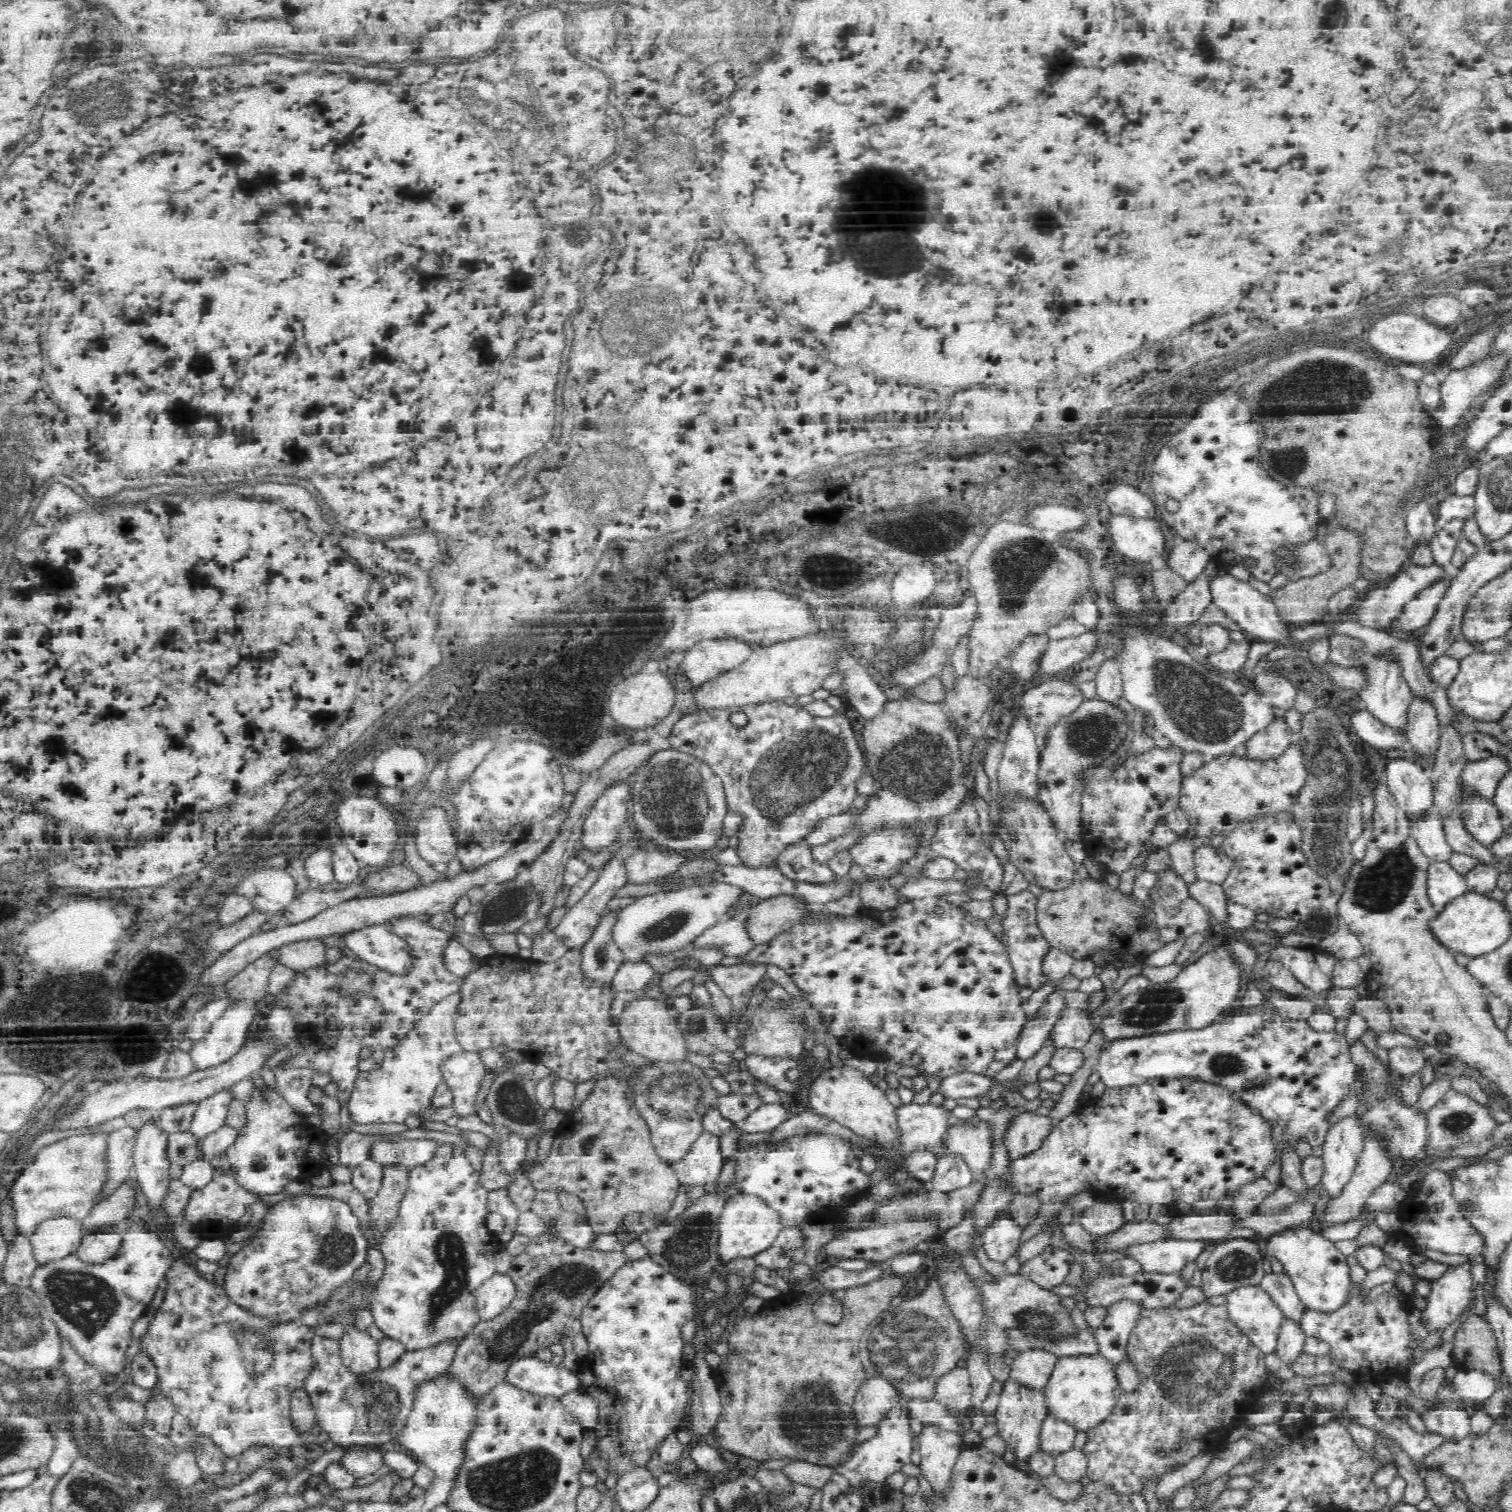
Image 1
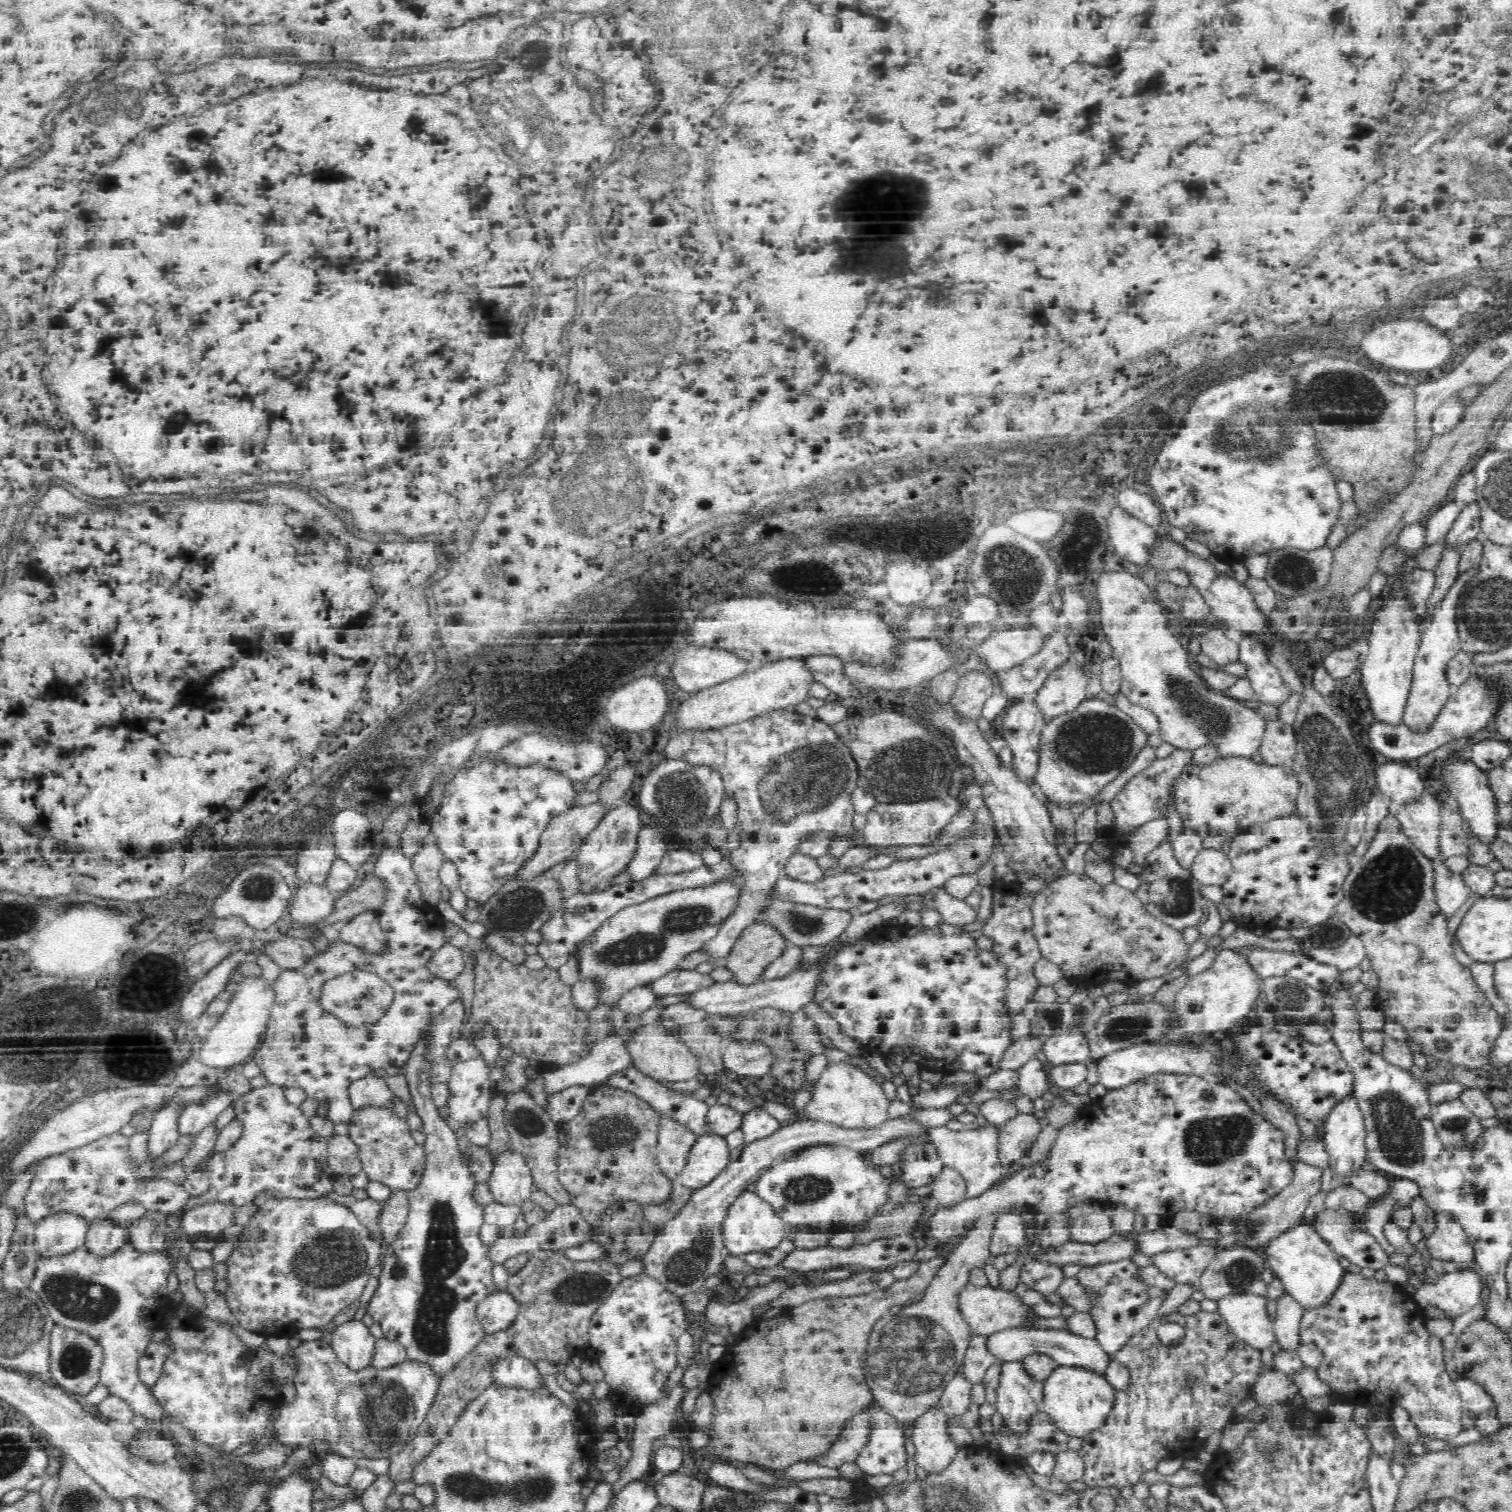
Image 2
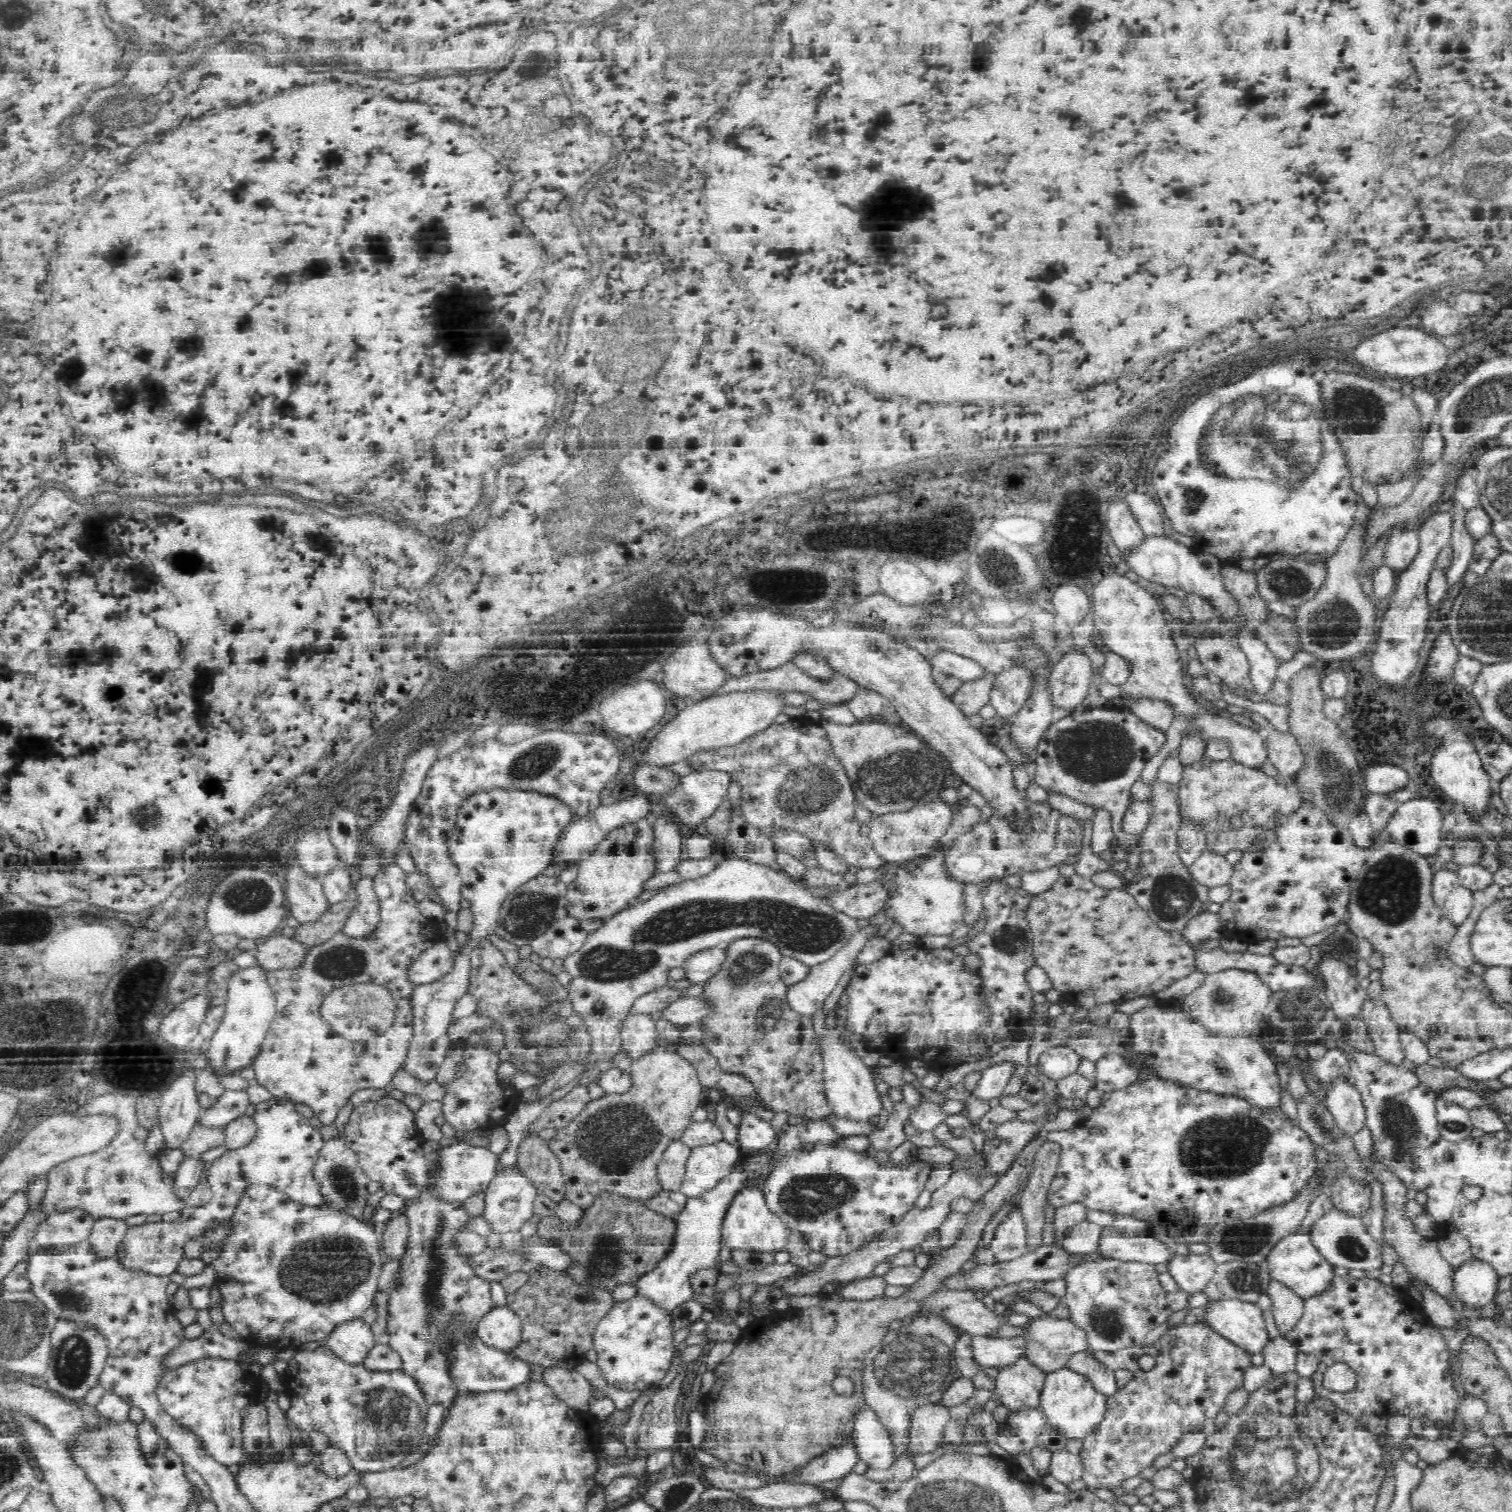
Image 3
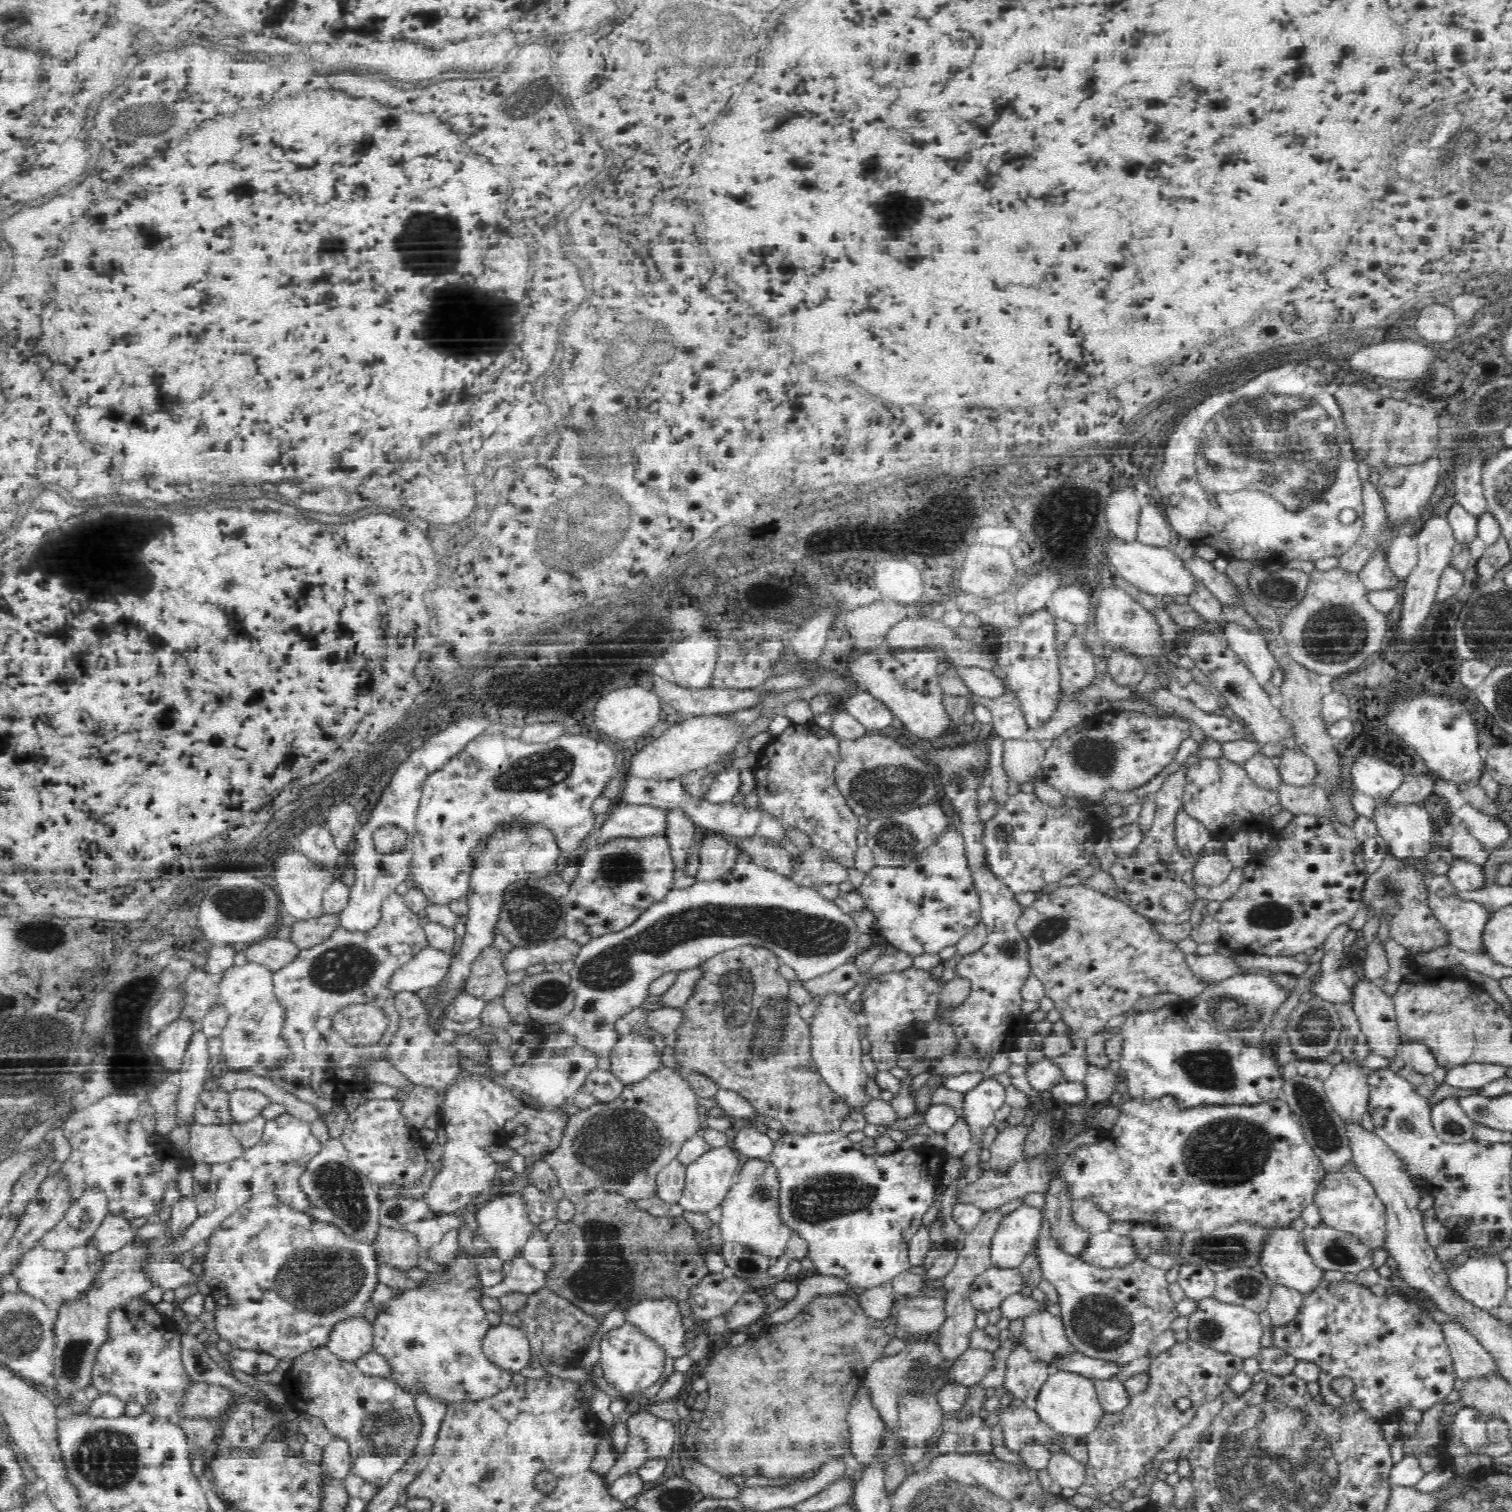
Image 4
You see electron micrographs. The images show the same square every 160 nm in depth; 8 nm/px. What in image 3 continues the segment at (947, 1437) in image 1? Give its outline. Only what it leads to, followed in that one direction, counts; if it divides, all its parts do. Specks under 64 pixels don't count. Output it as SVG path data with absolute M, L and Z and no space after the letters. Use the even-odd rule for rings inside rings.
M929 1403L913 1409L910 1420L910 1448L914 1453L926 1454L937 1449L945 1424L951 1417L947 1407Z

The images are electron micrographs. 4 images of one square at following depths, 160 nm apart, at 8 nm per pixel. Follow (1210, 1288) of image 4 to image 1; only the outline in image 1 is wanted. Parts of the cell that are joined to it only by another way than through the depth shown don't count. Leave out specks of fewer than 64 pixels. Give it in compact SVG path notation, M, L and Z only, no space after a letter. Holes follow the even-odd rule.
M1160 1240L1138 1246L1137 1249L1126 1250L1130 1258L1142 1264L1146 1273L1180 1274L1188 1264L1192 1264L1200 1254L1214 1244L1210 1241L1178 1242Z

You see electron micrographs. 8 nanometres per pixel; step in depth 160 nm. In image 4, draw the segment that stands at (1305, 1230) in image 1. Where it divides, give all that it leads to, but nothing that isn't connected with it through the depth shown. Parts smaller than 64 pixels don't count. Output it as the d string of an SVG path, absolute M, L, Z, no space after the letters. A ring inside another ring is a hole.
M1277 1227L1267 1230L1259 1248L1257 1266L1262 1274L1271 1280L1272 1284L1295 1288L1303 1293L1314 1290L1324 1280L1323 1272L1319 1268L1314 1268L1312 1258L1308 1256L1300 1235L1290 1227Z

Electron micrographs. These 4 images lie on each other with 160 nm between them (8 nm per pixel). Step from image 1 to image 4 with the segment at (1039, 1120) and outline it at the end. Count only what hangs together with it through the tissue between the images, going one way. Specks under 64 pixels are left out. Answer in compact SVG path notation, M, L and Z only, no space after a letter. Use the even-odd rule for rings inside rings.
M1020 1125L1014 1128L1006 1127L1003 1132L999 1132L994 1143L986 1150L991 1154L991 1158L986 1164L990 1166L989 1171L1005 1174L1026 1158L1026 1142L1030 1128Z

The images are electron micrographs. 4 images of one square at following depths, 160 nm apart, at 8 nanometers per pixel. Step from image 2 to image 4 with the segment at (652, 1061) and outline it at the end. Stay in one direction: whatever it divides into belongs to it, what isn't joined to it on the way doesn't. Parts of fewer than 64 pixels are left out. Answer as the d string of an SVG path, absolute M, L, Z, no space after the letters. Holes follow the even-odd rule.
M658 1069L646 1080L626 1088L613 1102L597 1103L572 1115L562 1146L546 1158L546 1163L557 1177L564 1198L575 1205L578 1197L598 1189L618 1193L630 1201L653 1197L656 1195L658 1174L674 1162L682 1146L696 1136L700 1129L697 1108L697 1097L686 1077L678 1071L674 1073L672 1069Z

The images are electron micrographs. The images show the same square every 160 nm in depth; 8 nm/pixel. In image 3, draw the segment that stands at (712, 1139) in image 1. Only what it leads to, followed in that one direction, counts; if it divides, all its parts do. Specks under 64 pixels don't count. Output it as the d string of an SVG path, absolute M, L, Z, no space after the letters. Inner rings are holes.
M724 1141L692 1151L685 1167L684 1184L679 1192L687 1199L704 1197L737 1169L736 1163L741 1153L737 1145Z

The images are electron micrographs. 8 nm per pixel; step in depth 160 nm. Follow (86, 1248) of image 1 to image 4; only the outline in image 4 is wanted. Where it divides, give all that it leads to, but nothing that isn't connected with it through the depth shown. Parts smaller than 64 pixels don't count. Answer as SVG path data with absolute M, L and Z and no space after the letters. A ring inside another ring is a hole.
M112 1215L106 1217L93 1239L98 1243L98 1250L105 1256L127 1246L135 1237L136 1229L130 1221L122 1215Z

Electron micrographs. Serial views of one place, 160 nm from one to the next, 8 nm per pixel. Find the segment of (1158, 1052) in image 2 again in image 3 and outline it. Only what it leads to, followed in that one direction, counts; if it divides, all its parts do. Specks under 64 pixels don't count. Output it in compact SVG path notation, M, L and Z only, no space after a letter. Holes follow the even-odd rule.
M1108 1052L1094 1062L1095 1088L1102 1094L1123 1090L1140 1081L1138 1070L1130 1066L1122 1056Z

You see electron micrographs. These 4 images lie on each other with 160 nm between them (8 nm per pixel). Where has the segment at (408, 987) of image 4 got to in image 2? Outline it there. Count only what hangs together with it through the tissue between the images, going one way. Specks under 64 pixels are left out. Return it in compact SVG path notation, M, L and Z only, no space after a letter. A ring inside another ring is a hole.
M445 942L431 953L426 962L426 970L438 979L452 981L464 970L461 948Z

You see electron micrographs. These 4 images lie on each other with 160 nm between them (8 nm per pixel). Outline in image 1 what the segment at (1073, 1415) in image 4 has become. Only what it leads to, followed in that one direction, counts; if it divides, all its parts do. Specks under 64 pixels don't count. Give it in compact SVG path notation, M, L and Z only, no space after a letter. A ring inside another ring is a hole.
M1102 1356L1058 1358L1043 1390L1047 1414L1068 1423L1076 1432L1086 1432L1106 1422L1122 1392L1112 1367Z

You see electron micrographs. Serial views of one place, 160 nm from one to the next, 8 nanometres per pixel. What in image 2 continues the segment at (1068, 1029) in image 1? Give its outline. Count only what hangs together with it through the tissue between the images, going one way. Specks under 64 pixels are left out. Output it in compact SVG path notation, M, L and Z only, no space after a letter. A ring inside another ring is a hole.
M1080 1033L1058 1034L1045 1040L1042 1048L1044 1058L1052 1067L1083 1063L1090 1057L1086 1037Z

